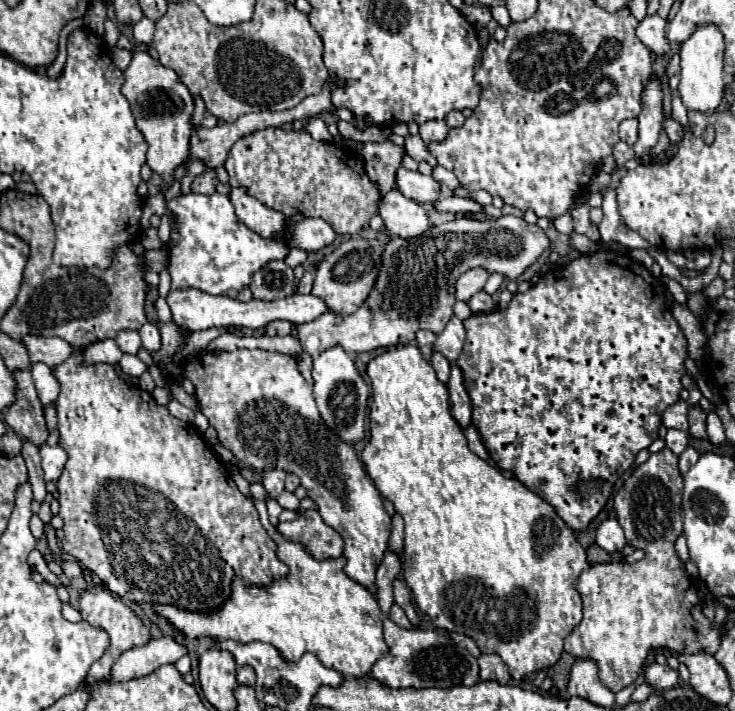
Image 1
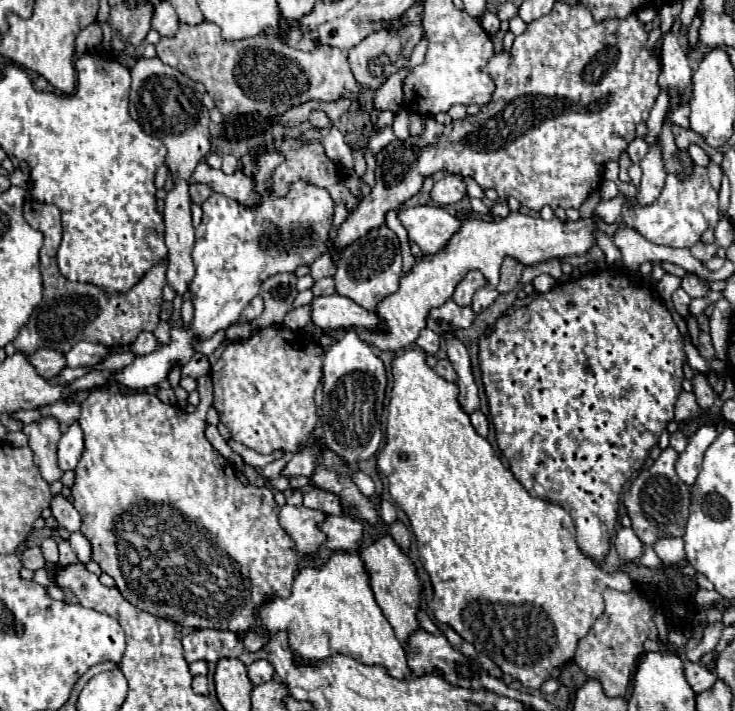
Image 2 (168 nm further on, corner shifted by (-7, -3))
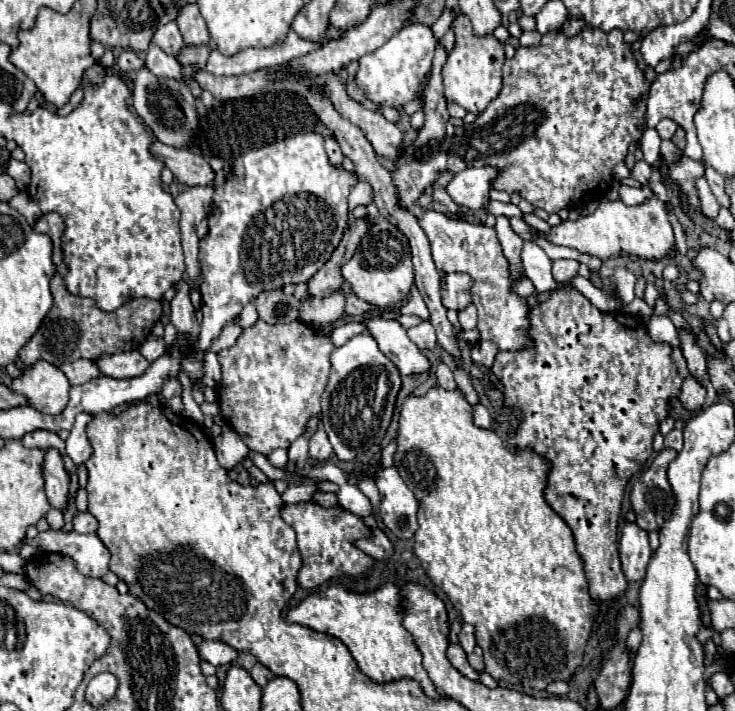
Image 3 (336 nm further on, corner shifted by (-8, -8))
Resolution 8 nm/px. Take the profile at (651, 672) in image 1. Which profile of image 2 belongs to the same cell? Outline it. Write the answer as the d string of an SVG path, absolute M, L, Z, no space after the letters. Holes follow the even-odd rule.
M687 663L687 681L691 683L695 693L701 693L715 685L717 675L707 667L703 667L701 663Z

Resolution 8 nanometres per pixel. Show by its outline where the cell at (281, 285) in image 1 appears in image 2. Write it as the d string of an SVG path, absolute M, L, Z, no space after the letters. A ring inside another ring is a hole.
M279 273L261 283L261 297L265 303L265 309L259 319L253 321L253 327L269 327L269 325L281 325L283 317L291 311L297 289L295 289L297 277L293 273Z

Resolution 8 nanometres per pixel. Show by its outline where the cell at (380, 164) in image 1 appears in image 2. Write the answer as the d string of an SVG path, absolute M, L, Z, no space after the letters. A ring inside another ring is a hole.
M557 3L549 15L529 23L527 31L515 37L509 53L501 51L491 57L487 69L497 89L491 101L483 105L477 115L453 121L449 129L437 123L435 117L425 117L421 135L407 137L405 141L395 139L377 155L375 185L371 193L363 197L353 211L349 211L345 223L337 229L337 237L331 247L333 263L339 261L341 251L355 239L375 227L381 227L387 211L399 209L401 203L417 195L423 179L431 177L435 171L473 177L483 189L491 187L499 193L499 197L515 197L521 205L533 211L541 211L545 205L551 209L579 209L589 193L599 189L605 163L617 161L635 139L635 127L647 121L659 95L659 63L645 47L645 41L647 33L635 15L629 15L627 19L595 21L591 11L583 5L571 7Z

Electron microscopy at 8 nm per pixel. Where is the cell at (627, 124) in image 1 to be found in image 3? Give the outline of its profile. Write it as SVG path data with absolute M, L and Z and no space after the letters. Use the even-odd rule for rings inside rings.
M638 160L638 162L634 164L634 168L632 168L632 176L634 176L640 184L646 184L646 182L650 180L650 174L652 174L652 168L650 168L650 164L646 164L644 160Z

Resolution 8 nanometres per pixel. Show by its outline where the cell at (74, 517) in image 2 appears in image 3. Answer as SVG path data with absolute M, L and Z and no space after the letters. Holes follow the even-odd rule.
M78 512L74 518L72 518L72 526L74 526L74 532L80 532L80 534L92 534L96 532L98 528L98 522L92 514L88 512Z

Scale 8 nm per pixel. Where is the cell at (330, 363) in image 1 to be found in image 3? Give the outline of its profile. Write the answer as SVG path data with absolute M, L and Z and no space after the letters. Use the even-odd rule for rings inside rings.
M358 334L332 352L330 378L322 394L322 426L328 432L334 454L340 462L356 462L372 446L380 446L394 414L396 394L400 390L398 368L378 350L370 334ZM362 392L362 412L360 412Z

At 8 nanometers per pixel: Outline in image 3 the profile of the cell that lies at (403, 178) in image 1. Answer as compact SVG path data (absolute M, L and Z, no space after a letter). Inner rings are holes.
M466 168L458 172L446 186L448 196L466 208L482 208L488 202L488 192L496 178L496 168Z

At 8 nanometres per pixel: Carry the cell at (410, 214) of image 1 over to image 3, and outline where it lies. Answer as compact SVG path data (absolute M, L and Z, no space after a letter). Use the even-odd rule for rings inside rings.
M426 210L418 220L420 228L430 240L436 268L442 272L468 272L474 278L472 304L478 308L480 338L492 340L500 350L520 350L526 346L528 338L524 332L528 328L528 304L524 298L510 292L514 280L508 278L508 260L502 254L496 230L484 224L470 224L460 218L448 218L432 210Z

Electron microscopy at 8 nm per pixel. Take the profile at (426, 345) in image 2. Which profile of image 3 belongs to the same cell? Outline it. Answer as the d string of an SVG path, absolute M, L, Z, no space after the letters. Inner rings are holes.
M426 320L420 326L414 326L408 330L408 338L420 348L420 350L434 350L436 348L436 332L432 324Z

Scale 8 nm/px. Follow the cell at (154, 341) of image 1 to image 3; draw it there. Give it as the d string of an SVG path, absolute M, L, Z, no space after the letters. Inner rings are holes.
M38 360L32 366L24 366L22 374L8 386L12 392L26 396L28 406L38 412L60 414L68 404L68 378L46 360Z

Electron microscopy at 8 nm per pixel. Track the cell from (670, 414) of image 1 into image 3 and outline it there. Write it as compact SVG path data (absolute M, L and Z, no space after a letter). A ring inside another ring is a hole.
M688 376L682 384L682 392L680 392L680 402L688 412L698 412L704 404L706 398L706 388L702 388L692 376Z

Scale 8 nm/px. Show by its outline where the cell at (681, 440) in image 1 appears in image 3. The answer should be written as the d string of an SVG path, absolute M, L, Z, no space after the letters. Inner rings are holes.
M674 428L674 430L664 438L664 446L666 446L666 448L674 448L676 452L680 452L680 448L682 448L682 430Z

